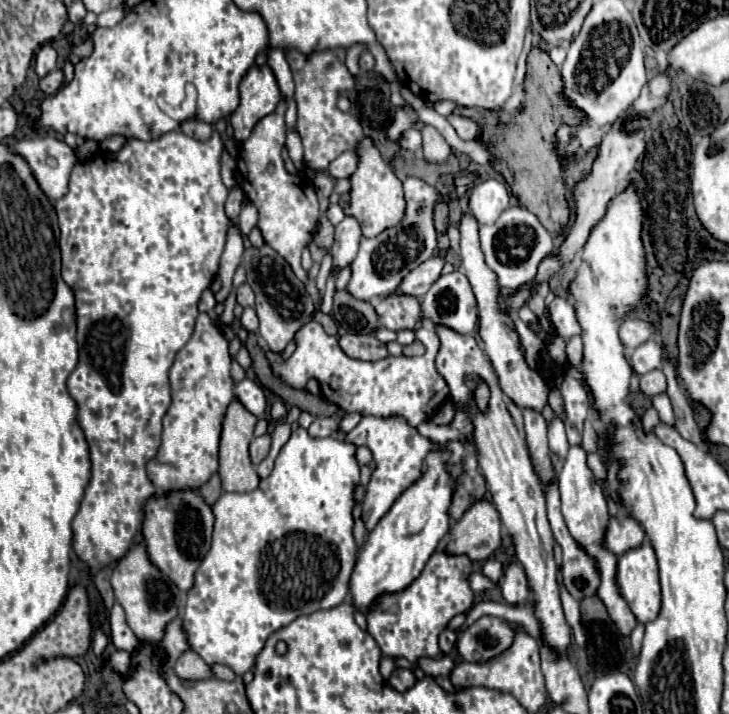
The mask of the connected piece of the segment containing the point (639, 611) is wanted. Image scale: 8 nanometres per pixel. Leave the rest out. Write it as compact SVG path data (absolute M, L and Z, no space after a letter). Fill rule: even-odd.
M645 539L641 547L619 555L617 583L639 623L649 623L659 615L661 589L657 573L657 557Z

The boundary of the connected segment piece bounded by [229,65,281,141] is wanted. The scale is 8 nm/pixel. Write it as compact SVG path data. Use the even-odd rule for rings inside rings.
M267 65L251 67L247 75L239 83L239 105L231 113L229 121L235 131L235 139L243 141L247 135L251 135L251 129L255 123L263 117L275 111L277 103L281 101L281 91L277 87L275 75Z

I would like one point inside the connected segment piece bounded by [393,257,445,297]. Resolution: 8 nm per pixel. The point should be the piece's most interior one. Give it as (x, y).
(417, 281)

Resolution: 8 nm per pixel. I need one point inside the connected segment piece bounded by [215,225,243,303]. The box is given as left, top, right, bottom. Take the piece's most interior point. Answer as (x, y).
(231, 257)

